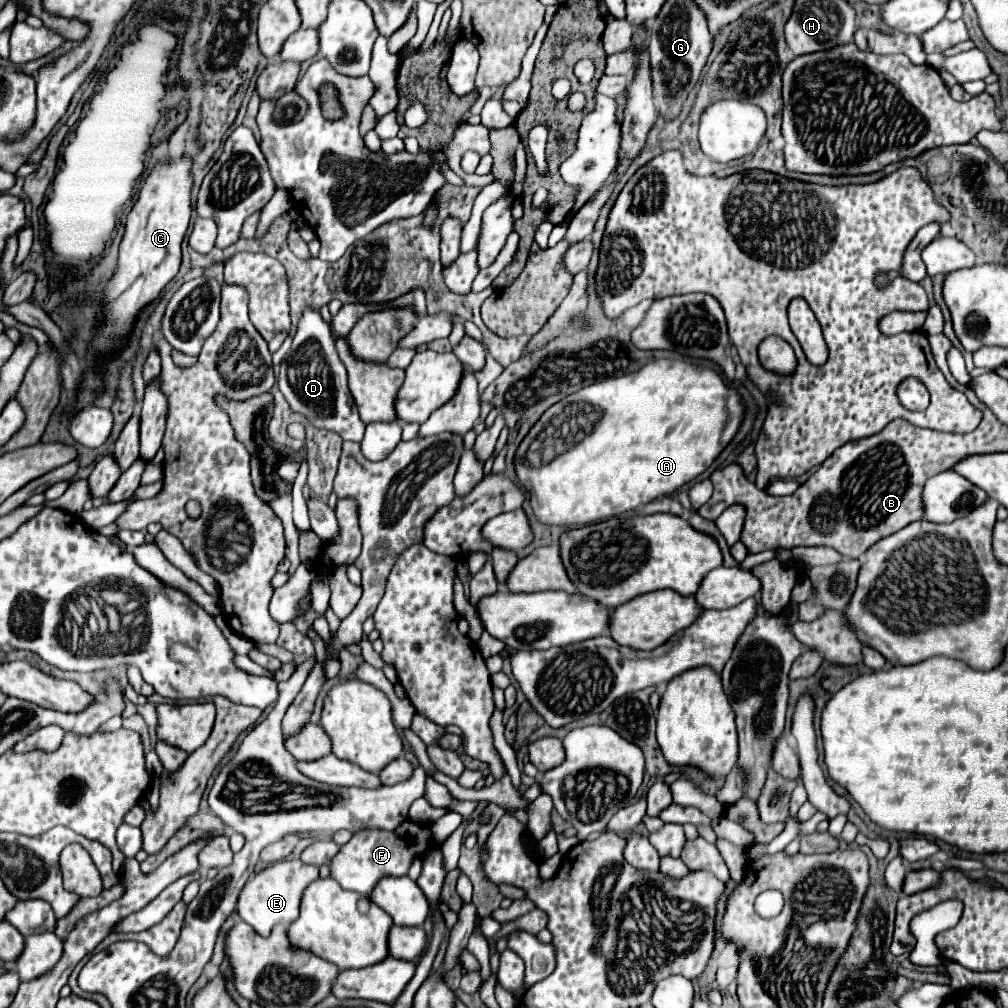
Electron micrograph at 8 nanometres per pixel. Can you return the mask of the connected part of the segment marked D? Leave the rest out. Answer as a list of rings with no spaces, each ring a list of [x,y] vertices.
[[[312,306],[302,310],[302,318],[292,340],[292,348],[280,364],[278,388],[284,394],[290,408],[302,414],[314,428],[336,432],[342,436],[342,440],[362,440],[366,424],[360,420],[354,398],[348,390],[346,366],[342,366],[328,324]]]

